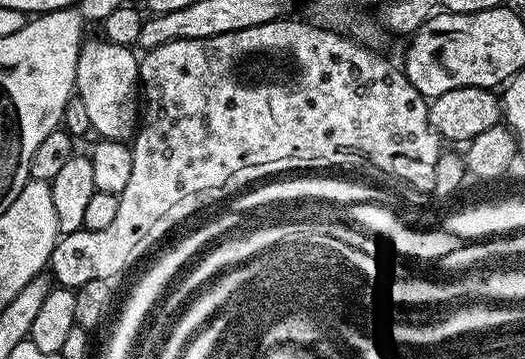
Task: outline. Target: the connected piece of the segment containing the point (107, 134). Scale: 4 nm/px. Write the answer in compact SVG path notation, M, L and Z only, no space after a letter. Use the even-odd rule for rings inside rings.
M88 40L82 47L82 68L76 71L75 93L82 104L86 104L92 130L98 132L100 138L128 142L138 129L140 63L132 53L127 46L116 46L103 40Z

